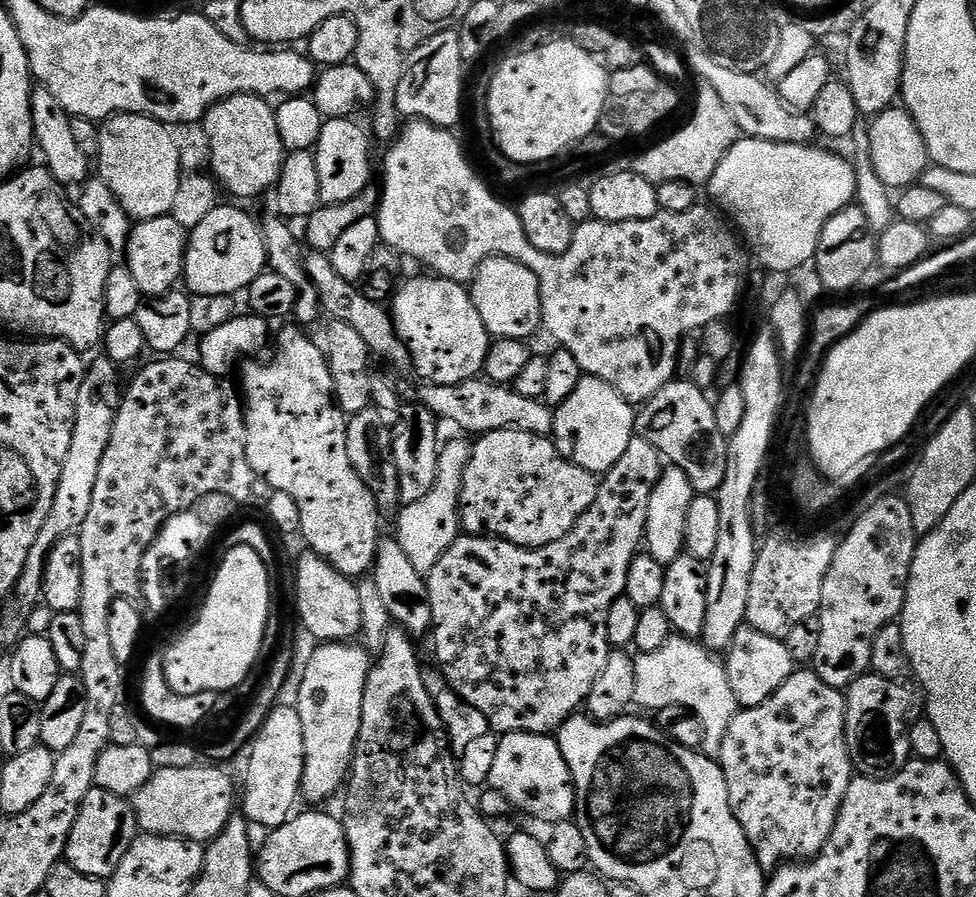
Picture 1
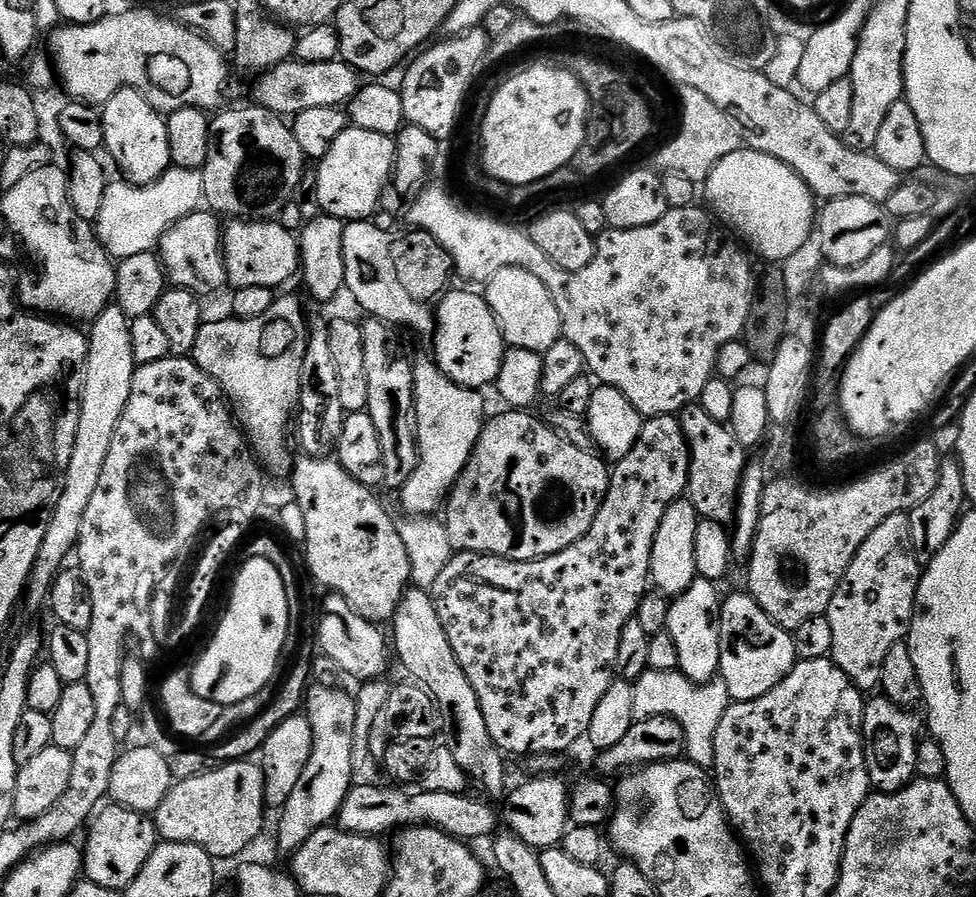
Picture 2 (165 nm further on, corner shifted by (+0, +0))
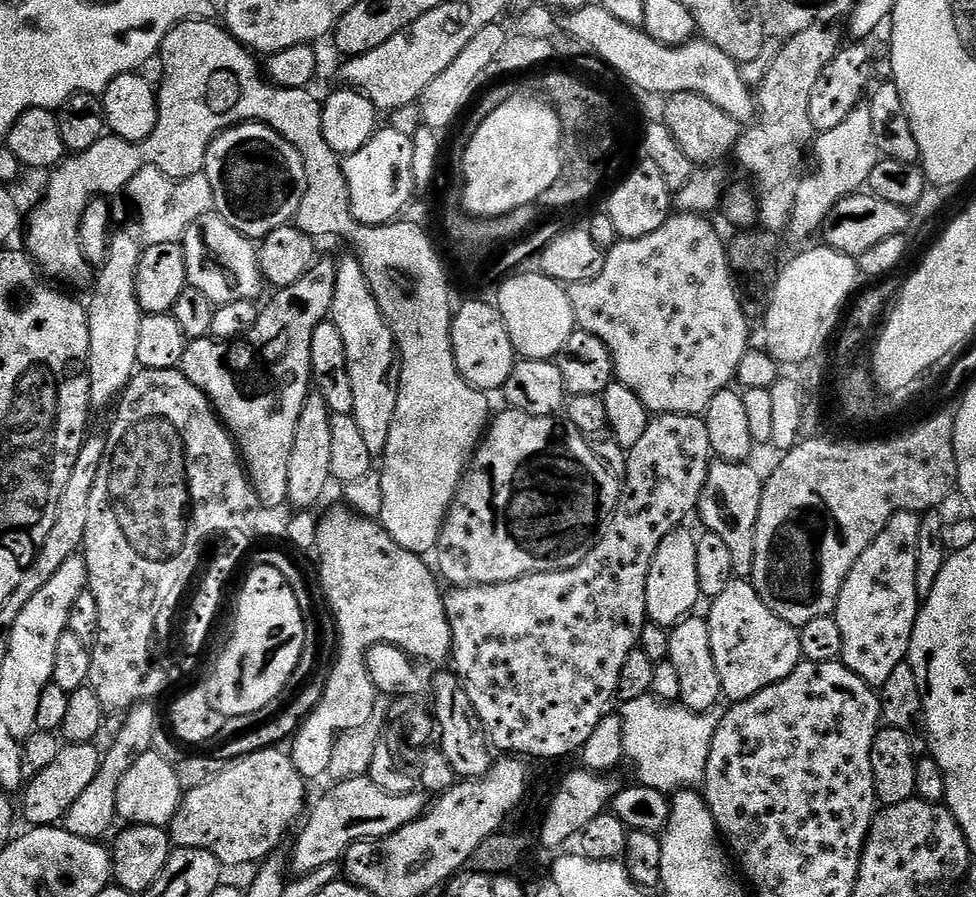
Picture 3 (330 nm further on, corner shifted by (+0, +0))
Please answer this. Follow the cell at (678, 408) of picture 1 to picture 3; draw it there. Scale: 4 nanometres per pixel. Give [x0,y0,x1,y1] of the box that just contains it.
[698,459,764,577]

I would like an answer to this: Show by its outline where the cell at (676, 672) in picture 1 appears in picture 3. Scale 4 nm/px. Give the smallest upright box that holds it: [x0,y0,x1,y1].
[619,694,725,794]

